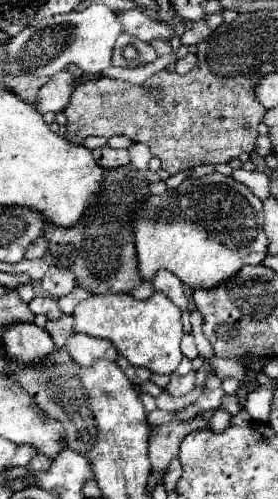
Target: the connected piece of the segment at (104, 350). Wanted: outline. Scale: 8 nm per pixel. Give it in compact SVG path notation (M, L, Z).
M82 333L70 335L64 349L74 359L74 363L78 363L80 367L92 367L98 359L116 361L118 357L118 351L108 339L96 339L96 337L82 335Z

